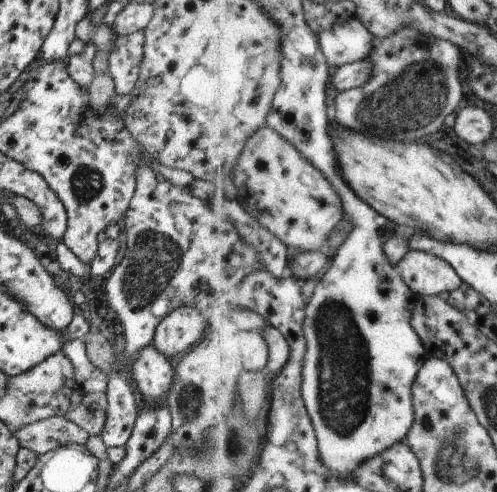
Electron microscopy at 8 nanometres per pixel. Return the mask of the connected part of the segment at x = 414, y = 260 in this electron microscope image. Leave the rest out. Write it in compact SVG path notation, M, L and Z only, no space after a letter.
M410 251L399 268L417 296L453 293L465 283L455 266L434 252Z

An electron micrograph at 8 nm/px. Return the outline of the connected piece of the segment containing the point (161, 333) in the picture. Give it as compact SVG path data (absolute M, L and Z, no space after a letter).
M194 306L174 308L157 323L152 339L154 348L166 358L176 361L177 356L199 342L207 329L204 313Z

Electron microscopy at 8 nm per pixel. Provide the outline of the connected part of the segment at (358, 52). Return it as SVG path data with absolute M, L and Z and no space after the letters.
M352 17L346 26L324 30L319 38L333 71L347 64L367 61L372 56L376 40L368 26L357 17Z

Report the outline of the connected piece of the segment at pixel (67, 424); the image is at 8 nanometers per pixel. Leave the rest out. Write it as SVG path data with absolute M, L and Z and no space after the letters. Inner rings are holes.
M51 416L46 420L22 426L13 435L21 447L32 450L38 456L72 443L84 446L90 436L81 426L64 416Z

